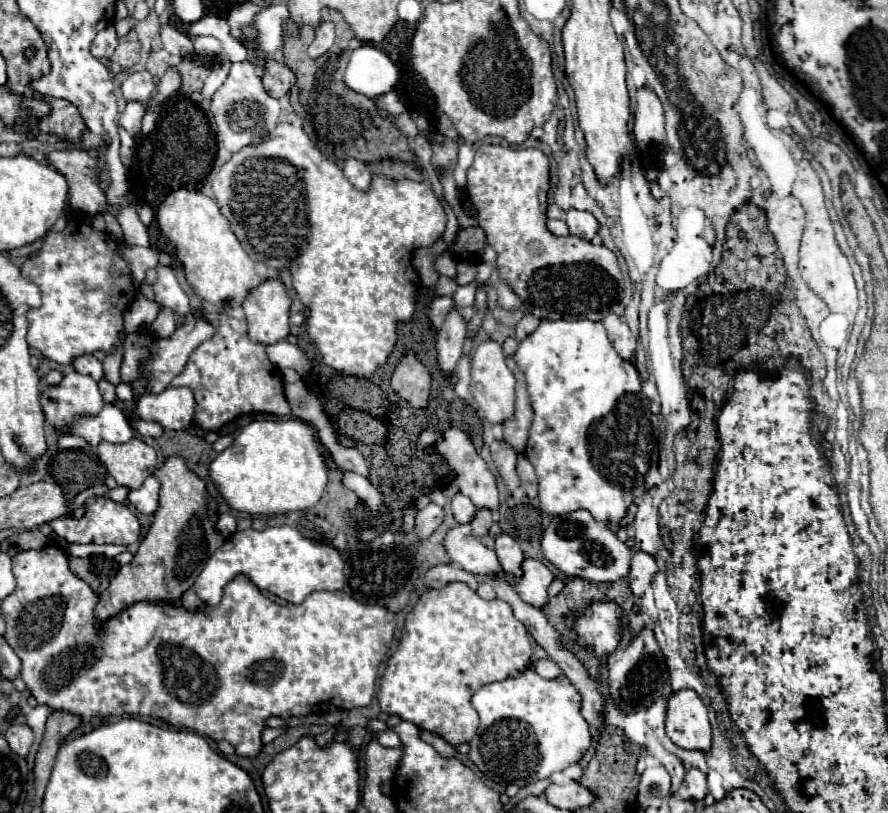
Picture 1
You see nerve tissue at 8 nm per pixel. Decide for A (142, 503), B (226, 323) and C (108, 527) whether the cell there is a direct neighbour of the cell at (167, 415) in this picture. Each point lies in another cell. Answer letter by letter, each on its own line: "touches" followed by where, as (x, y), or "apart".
A: apart
B: touches (192, 394)
C: apart

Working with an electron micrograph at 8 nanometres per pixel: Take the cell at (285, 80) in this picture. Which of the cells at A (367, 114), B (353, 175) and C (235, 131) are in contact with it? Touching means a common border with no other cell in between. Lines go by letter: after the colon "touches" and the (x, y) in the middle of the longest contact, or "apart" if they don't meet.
A: touches (293, 73)
B: apart
C: touches (266, 91)

